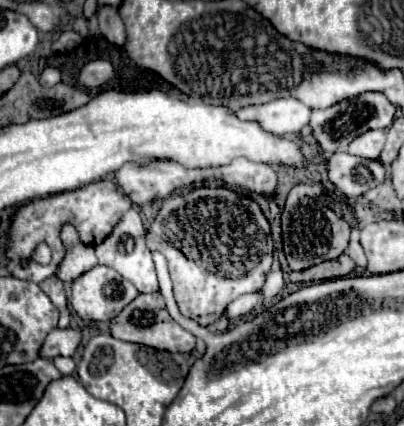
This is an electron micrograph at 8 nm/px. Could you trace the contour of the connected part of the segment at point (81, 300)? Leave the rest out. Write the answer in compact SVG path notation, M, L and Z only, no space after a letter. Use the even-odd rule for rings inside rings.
M98 264L98 266L84 272L80 278L76 278L72 282L70 304L84 322L108 322L116 314L120 314L120 310L124 306L128 306L136 296L138 296L138 290L136 290L136 286L132 282L122 278L116 270Z

